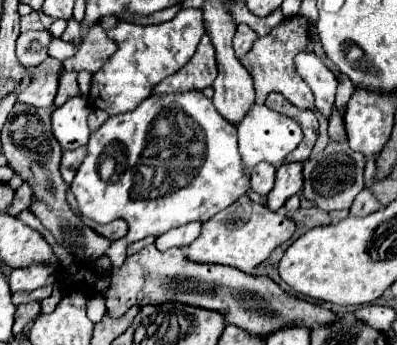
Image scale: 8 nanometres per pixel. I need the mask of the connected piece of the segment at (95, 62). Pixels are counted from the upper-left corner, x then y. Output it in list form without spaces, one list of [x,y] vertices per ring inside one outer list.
[[[94,25],[84,35],[84,39],[80,43],[80,51],[62,63],[64,71],[86,69],[90,73],[96,73],[106,63],[106,59],[110,55],[114,55],[116,49],[118,49],[118,45],[114,43],[114,39],[110,39],[106,35],[106,29],[100,25]]]

